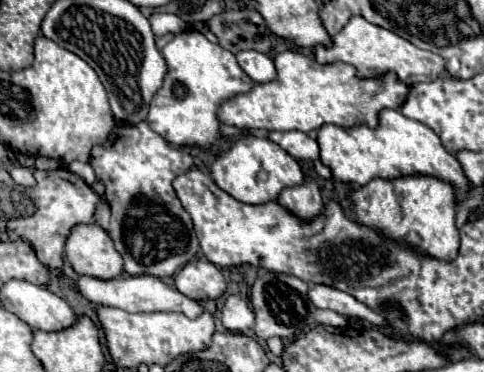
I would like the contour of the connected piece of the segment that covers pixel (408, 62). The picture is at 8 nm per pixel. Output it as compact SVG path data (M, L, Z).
M362 15L352 17L346 23L346 27L338 35L332 35L330 39L332 39L330 47L324 47L324 45L314 47L316 61L318 63L332 63L332 61L350 63L352 67L356 67L358 75L362 77L376 77L386 71L394 71L402 83L414 85L420 81L434 81L436 77L440 77L444 69L444 61L440 55L414 47L410 41L402 39L400 35L362 19Z

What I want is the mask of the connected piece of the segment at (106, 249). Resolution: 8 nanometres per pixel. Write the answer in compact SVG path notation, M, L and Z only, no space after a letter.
M96 223L78 225L66 241L66 259L78 275L114 279L122 275L124 261L110 235Z

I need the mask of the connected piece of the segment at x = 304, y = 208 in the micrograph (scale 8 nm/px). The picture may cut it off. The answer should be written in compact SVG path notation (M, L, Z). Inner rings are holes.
M306 179L302 185L286 187L280 193L278 203L282 203L282 207L286 207L288 211L294 211L294 215L298 215L298 219L302 219L306 223L314 221L324 207L322 197L320 197L320 189L310 179Z

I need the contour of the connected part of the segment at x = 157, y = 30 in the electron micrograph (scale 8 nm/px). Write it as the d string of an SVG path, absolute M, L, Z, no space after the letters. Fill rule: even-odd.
M152 13L150 15L150 25L156 37L166 35L166 33L182 33L188 29L188 23L178 19L178 15L170 13Z

